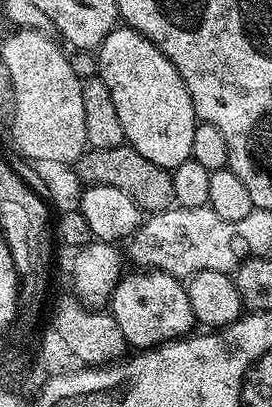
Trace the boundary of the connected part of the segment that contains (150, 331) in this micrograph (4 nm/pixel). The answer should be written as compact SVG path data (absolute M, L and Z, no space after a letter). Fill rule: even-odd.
M134 269L131 275L130 272L123 274L110 295L108 310L114 316L116 325L120 325L120 333L124 333L127 344L134 349L149 349L162 343L170 343L173 339L181 339L191 334L196 327L192 301L188 301L183 280L179 276L153 269Z

